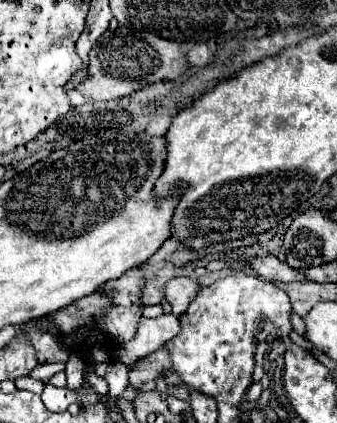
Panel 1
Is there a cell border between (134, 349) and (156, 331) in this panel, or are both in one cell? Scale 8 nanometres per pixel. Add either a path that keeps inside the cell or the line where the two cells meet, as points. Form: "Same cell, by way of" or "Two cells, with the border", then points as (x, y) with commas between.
Same cell, by way of (145, 334)

